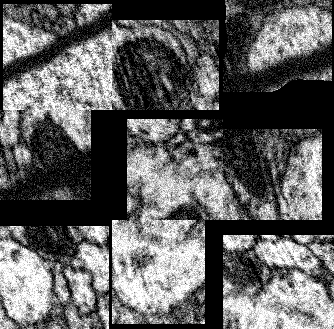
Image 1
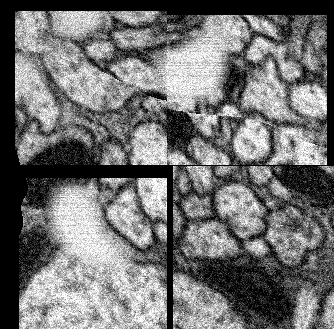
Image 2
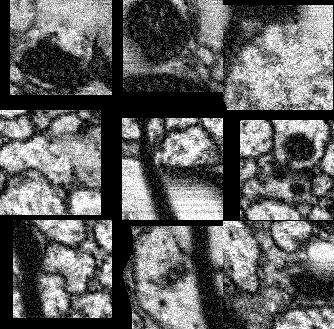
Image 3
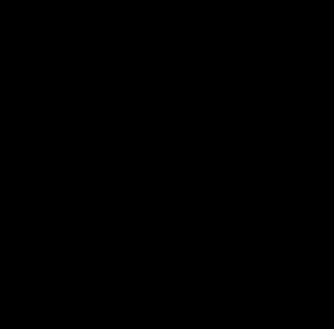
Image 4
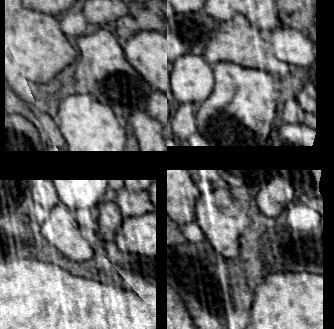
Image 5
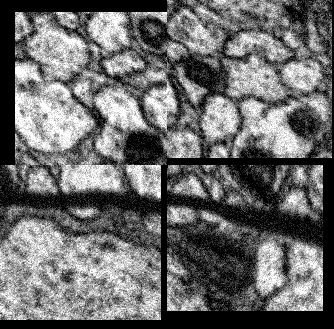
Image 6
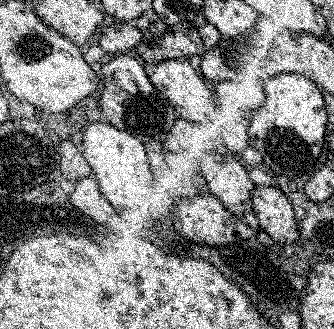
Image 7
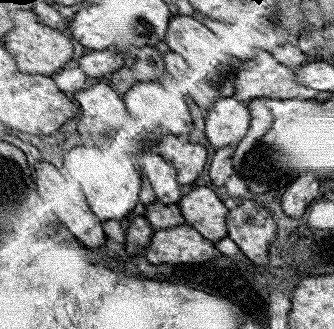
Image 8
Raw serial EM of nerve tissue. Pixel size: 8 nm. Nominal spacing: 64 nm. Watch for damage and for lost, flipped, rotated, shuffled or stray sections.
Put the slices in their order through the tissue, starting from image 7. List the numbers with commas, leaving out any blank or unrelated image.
7, 1, 3, 5, 8, 2, 6

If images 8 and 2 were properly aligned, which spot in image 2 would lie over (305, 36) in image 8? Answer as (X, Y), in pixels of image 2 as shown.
(309, 48)

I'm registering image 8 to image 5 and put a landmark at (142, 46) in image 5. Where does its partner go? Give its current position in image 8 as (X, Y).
(143, 100)

